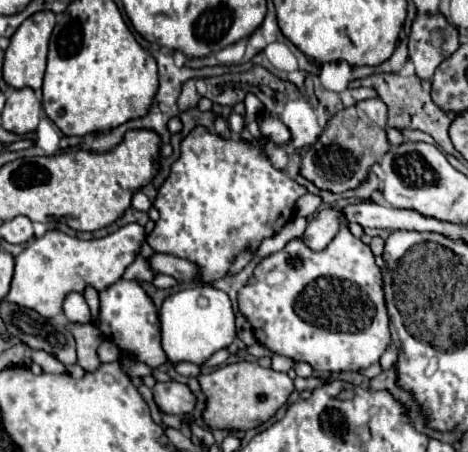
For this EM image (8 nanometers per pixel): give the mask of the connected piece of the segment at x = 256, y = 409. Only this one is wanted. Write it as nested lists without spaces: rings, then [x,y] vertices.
[[[237,361],[209,375],[199,375],[199,385],[207,397],[207,409],[203,419],[213,429],[255,429],[275,415],[275,411],[287,403],[289,395],[295,391],[293,381],[287,373],[277,373],[265,369],[255,361]]]

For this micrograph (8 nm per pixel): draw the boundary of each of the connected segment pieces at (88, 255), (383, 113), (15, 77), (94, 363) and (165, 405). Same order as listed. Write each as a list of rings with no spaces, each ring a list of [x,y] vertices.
[[[129,223],[115,233],[93,241],[81,241],[63,231],[49,229],[43,237],[31,239],[27,247],[15,257],[15,273],[7,299],[17,305],[29,307],[43,317],[59,315],[63,311],[63,299],[71,291],[83,293],[85,285],[93,285],[97,291],[101,291],[113,281],[121,279],[125,269],[139,253],[143,241],[145,229],[137,223]]]
[[[365,99],[339,111],[321,133],[319,141],[303,151],[301,175],[313,181],[319,189],[329,189],[333,193],[343,193],[355,189],[369,173],[369,167],[379,161],[381,153],[389,151],[385,137],[387,125],[387,105],[377,99]]]
[[[39,11],[21,23],[21,27],[11,37],[11,43],[5,51],[3,79],[7,85],[15,89],[23,89],[23,87],[31,87],[35,91],[41,89],[43,75],[45,75],[45,61],[47,61],[47,43],[49,43],[53,25],[55,25],[55,15],[51,11]]]
[[[67,323],[67,327],[77,341],[77,363],[85,371],[95,371],[101,365],[97,357],[97,347],[103,341],[101,331],[93,323]]]
[[[157,381],[157,385],[153,387],[153,397],[159,409],[171,415],[185,415],[193,411],[195,401],[197,401],[193,391],[187,385],[177,383],[177,381],[167,381],[167,383]]]

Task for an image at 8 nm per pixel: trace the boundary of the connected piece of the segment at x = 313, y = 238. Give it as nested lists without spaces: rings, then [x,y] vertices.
[[[325,207],[321,209],[307,225],[307,231],[303,235],[303,241],[313,249],[313,251],[321,251],[325,249],[325,245],[329,245],[329,241],[337,235],[337,231],[341,229],[345,221],[345,213],[339,207]]]

